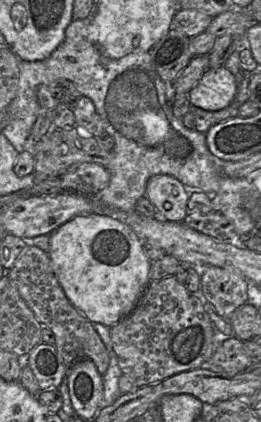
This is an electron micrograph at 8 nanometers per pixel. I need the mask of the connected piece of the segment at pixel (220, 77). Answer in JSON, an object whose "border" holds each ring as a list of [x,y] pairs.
{"border":[[[224,66],[209,68],[188,93],[191,105],[207,111],[226,108],[237,91],[233,74]]]}

